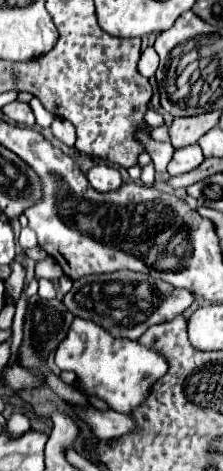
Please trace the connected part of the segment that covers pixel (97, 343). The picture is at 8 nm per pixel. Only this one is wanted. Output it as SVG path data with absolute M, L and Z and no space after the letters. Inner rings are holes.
M84 318L72 320L66 338L56 350L56 366L60 370L72 370L78 376L80 392L102 398L110 410L120 414L132 414L132 410L142 406L152 386L168 370L168 362L158 350L142 346L138 340L114 338L108 330Z

